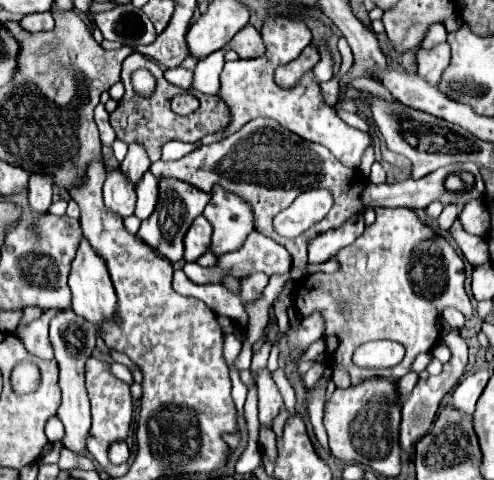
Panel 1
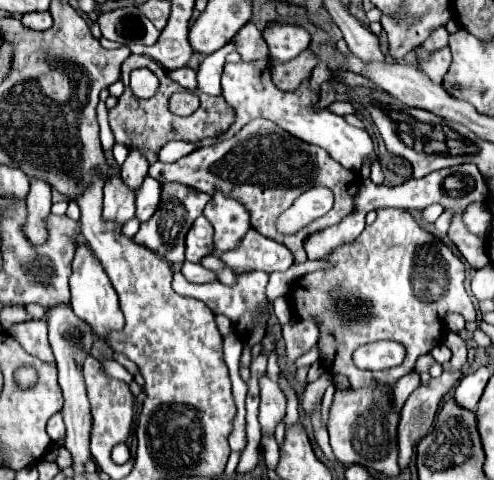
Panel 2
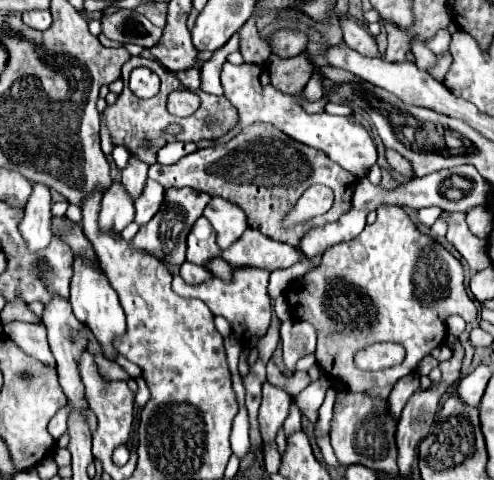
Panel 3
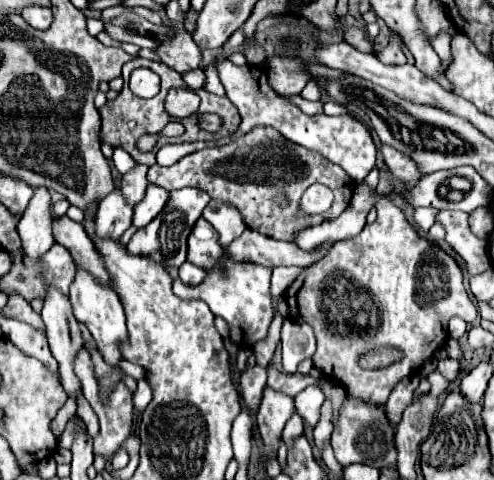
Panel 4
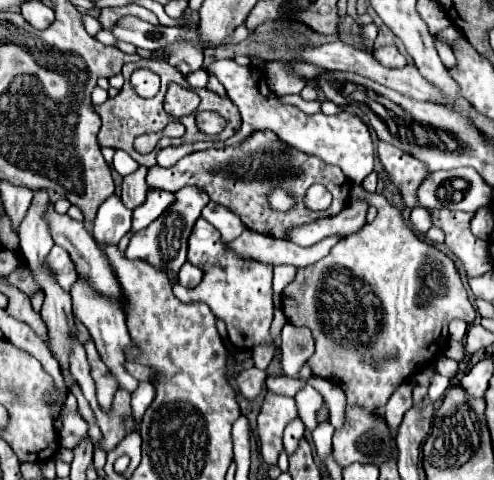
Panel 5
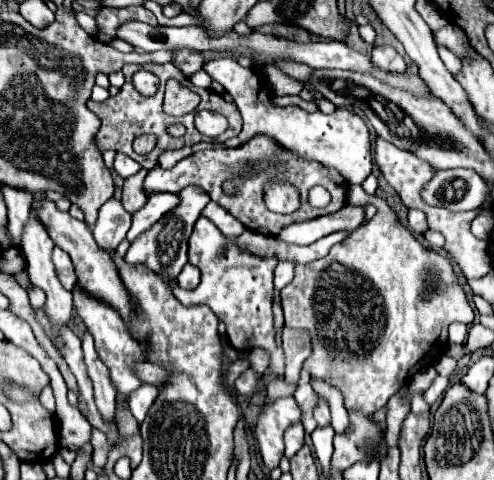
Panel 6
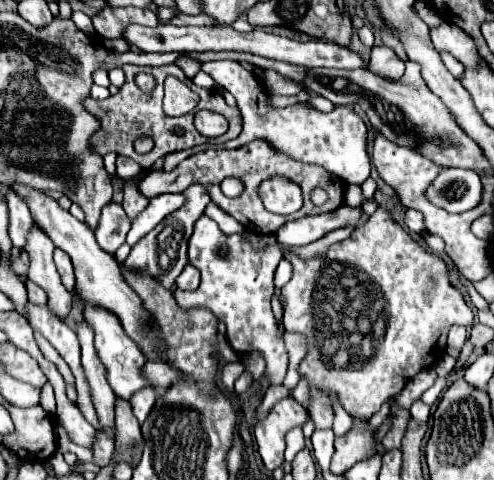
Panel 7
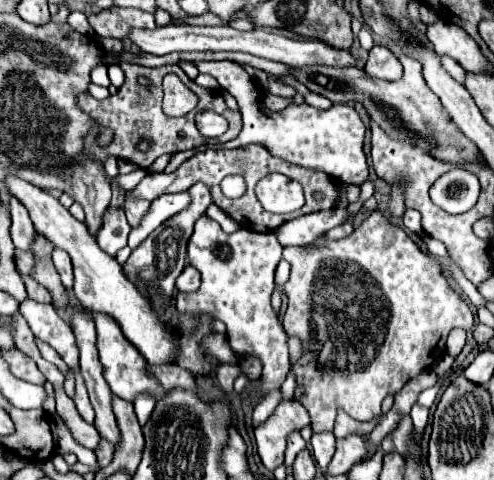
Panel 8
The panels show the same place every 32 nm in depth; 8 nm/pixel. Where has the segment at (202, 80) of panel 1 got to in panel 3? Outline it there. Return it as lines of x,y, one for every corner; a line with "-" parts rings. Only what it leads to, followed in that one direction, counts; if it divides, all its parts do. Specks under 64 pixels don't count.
236,32
230,40
216,50
216,54
212,54
210,60
206,60
200,68
200,90
214,94
214,96
222,96
222,84
220,84
220,70
222,64
226,62
229,54
239,50
240,36

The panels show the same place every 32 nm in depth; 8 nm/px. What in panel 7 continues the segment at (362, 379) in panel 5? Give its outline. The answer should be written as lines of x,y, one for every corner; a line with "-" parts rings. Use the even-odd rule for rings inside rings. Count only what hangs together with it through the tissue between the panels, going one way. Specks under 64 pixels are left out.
348,185
345,190
346,203
363,203
367,201
362,194
362,189
359,185
-
377,204
376,212
364,224
356,226
346,240
334,244
326,256
306,262
288,254
286,258
294,266
294,276
280,290
282,302
286,300
282,324
286,330
300,332
308,338
308,356
300,364
300,374
308,376
312,388
312,404
308,410
316,422
316,430
332,428
334,414
332,406
324,406
324,390
336,392
350,416
368,420
388,398
398,394
412,376
430,364
434,366
436,360
446,354
446,334
452,324
472,328
474,314
462,292
452,286
448,264
414,242
412,236
392,220
392,214
382,204
-
324,340
338,340
338,348
330,352
330,358
324,354

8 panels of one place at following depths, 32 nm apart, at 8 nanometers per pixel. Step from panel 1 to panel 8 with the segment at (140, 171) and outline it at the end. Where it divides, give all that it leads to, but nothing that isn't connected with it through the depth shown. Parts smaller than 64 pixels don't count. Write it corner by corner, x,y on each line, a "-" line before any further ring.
126,192
126,202
124,202
124,212
128,216
130,226
136,226
140,222
140,216
144,216
144,212
148,210
148,200
134,200
130,198
130,192

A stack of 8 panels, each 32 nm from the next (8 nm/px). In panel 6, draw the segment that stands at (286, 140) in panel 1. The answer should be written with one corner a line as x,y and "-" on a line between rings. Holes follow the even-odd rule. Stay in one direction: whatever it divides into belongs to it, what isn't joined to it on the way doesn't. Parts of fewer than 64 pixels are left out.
254,136
252,140
248,140
246,144
238,146
238,148
218,148
218,150
202,150
202,152
194,152
190,156
186,156
184,160
180,160
174,168
164,170
160,166
152,168
144,180
144,188
146,194
148,192
180,192
186,186
200,186
202,190
208,192
208,196
228,208
228,212
232,212
232,216
236,216
248,230
252,232
260,232
266,236
278,236
282,228
294,224
294,222
304,222
304,220
312,220
324,214
334,214
338,212
344,204
346,204
346,194
348,194
348,182
340,176
338,170
334,168
326,168
320,162
314,160
304,160
302,156
296,156
294,152
282,148
280,144
276,144
276,140
272,136
-
230,180
236,184
236,192
234,194
226,194
222,190
222,184
-
270,182
282,182
282,184
292,184
298,192
300,192
300,208
292,214
274,214
266,208
264,204
264,186
-
316,184
326,186
326,190
332,194
332,202
322,208
310,208
308,204
308,190

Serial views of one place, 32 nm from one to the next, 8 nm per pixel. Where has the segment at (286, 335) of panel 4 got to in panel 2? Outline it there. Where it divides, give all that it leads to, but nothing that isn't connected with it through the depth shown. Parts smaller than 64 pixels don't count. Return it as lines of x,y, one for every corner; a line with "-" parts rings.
316,318
300,320
300,322
288,322
282,328
282,336
286,340
286,358
288,362
296,362
302,354
306,354
320,336
320,324

